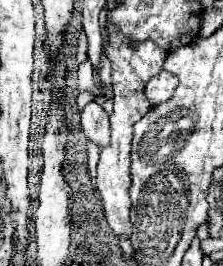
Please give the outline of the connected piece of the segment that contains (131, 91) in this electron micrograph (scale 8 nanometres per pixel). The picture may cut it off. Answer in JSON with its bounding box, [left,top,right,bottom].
[97,26,165,238]

